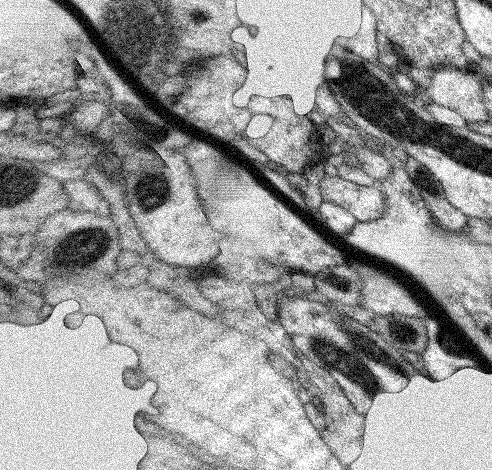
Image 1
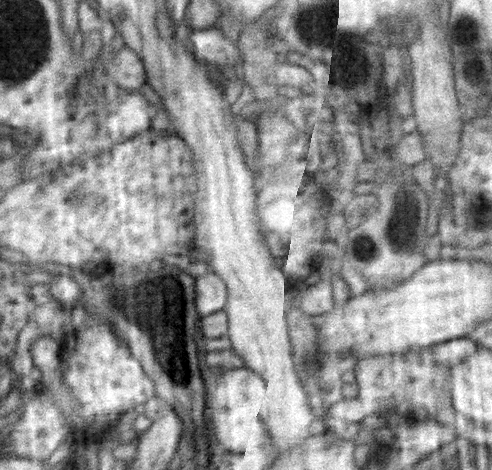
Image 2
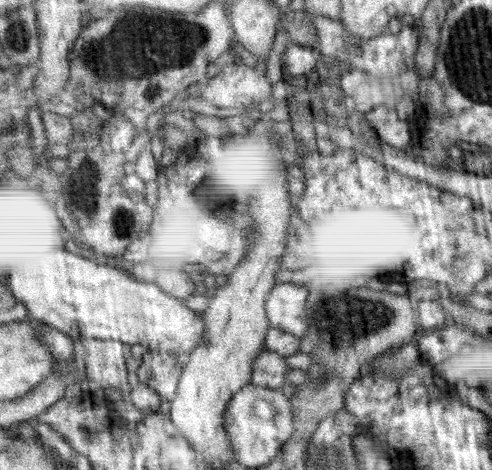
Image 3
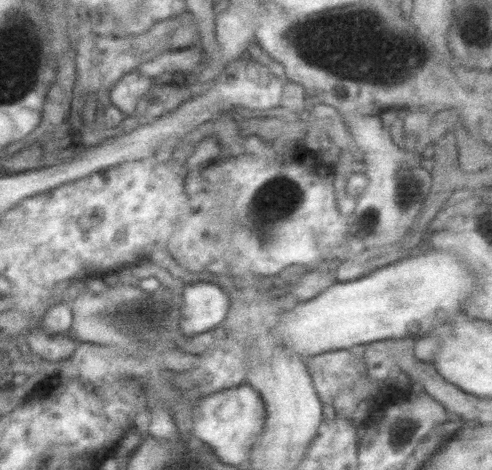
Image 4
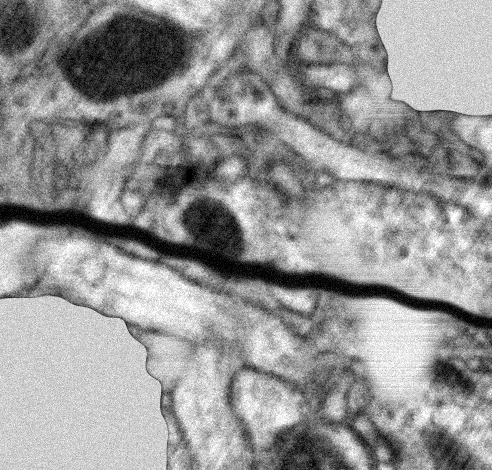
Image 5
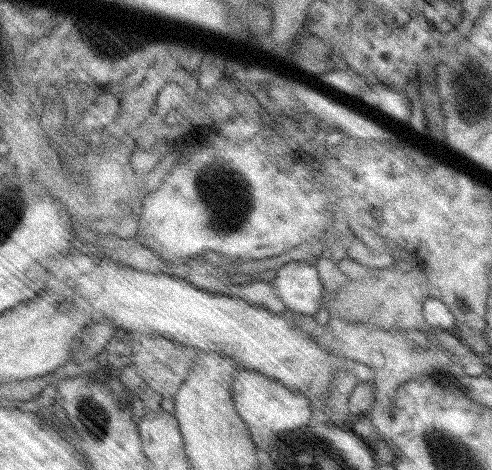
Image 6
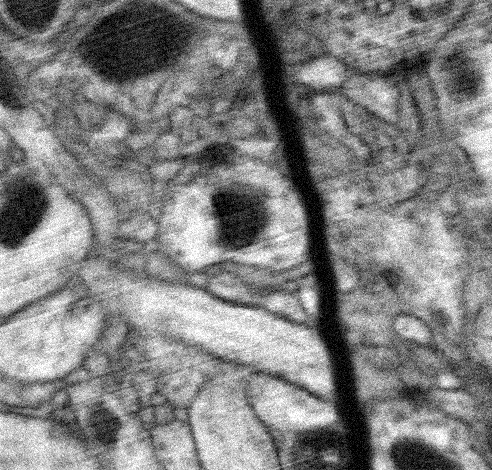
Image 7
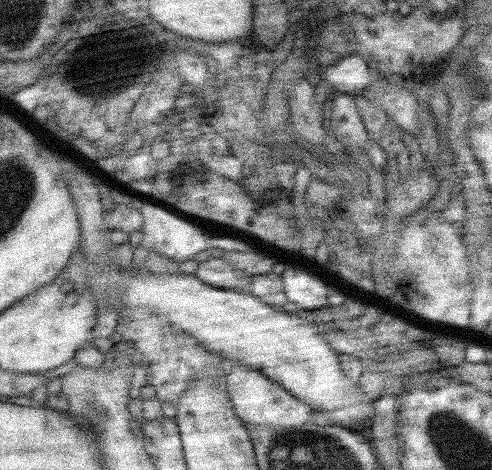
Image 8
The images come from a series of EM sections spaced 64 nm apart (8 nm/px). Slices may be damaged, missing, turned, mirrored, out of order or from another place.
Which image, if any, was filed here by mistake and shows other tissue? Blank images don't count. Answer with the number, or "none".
1

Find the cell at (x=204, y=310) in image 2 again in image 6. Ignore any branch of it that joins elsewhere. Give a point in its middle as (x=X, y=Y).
(x=301, y=284)

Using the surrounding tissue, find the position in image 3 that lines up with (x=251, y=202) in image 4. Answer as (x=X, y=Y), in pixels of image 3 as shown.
(x=240, y=202)

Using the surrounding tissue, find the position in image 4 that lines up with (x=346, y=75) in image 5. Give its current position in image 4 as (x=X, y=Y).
(x=143, y=62)

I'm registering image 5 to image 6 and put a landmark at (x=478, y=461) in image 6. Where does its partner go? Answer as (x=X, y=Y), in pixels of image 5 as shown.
(x=477, y=457)

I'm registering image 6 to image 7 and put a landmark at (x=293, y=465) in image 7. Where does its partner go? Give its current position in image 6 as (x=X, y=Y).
(x=270, y=463)

